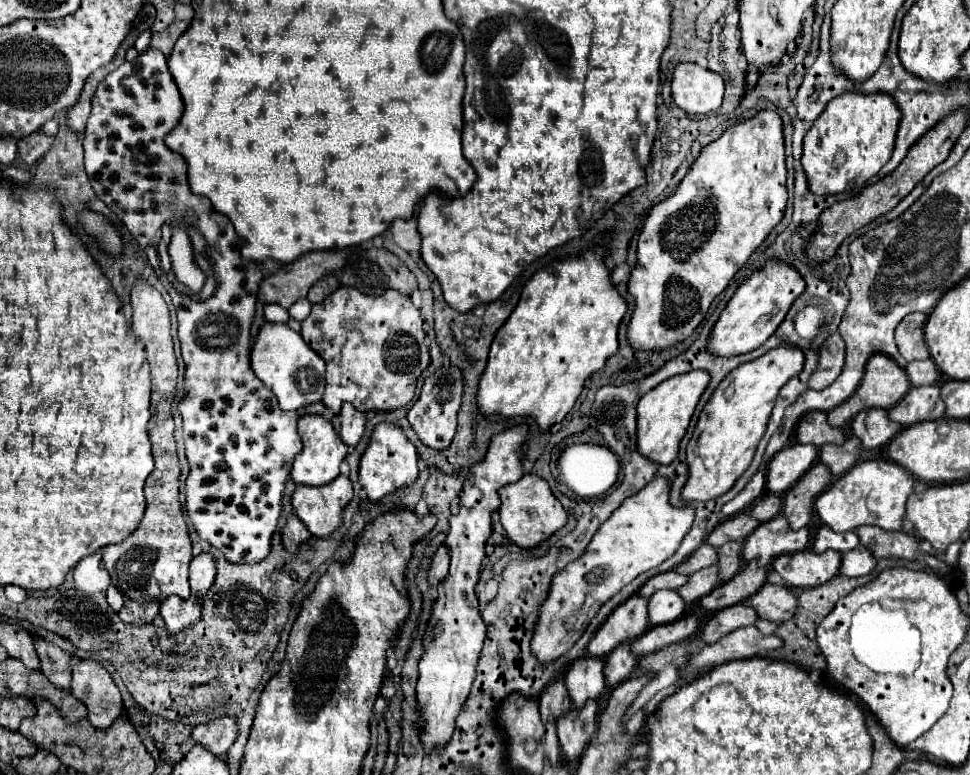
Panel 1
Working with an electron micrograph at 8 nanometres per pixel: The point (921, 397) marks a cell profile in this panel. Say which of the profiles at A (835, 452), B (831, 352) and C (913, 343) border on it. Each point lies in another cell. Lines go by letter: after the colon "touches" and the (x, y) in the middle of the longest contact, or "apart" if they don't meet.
A: apart
B: apart
C: apart

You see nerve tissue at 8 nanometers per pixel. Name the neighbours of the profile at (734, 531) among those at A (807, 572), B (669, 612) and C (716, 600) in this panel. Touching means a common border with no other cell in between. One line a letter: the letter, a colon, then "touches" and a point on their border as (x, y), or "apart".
A: apart
B: apart
C: apart

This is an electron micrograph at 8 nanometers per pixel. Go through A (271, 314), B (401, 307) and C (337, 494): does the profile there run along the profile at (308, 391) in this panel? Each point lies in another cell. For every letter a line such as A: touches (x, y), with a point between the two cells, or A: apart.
A: touches (277, 322)
B: touches (321, 357)
C: apart

